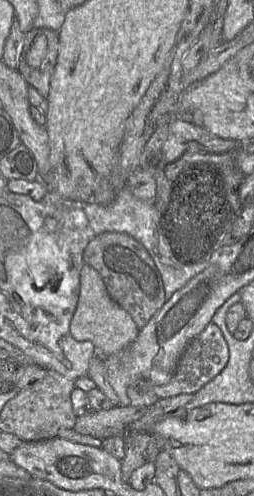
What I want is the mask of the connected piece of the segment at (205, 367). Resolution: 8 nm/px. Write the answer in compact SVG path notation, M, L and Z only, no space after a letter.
M210 322L199 335L187 344L170 382L165 385L154 385L153 392L159 399L179 394L195 394L222 372L228 360L229 348L222 331L216 324Z

